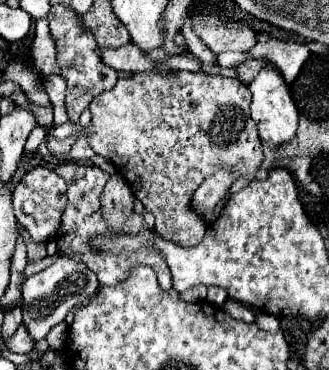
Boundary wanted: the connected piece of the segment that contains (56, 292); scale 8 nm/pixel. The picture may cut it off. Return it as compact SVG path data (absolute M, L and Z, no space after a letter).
M61 256L55 258L55 262L49 268L29 276L23 282L21 310L23 310L23 324L29 328L29 334L33 334L33 340L37 342L45 338L53 326L65 320L71 308L81 306L83 300L91 298L97 292L97 288L99 288L99 280L95 272L91 272L85 264L77 264Z

